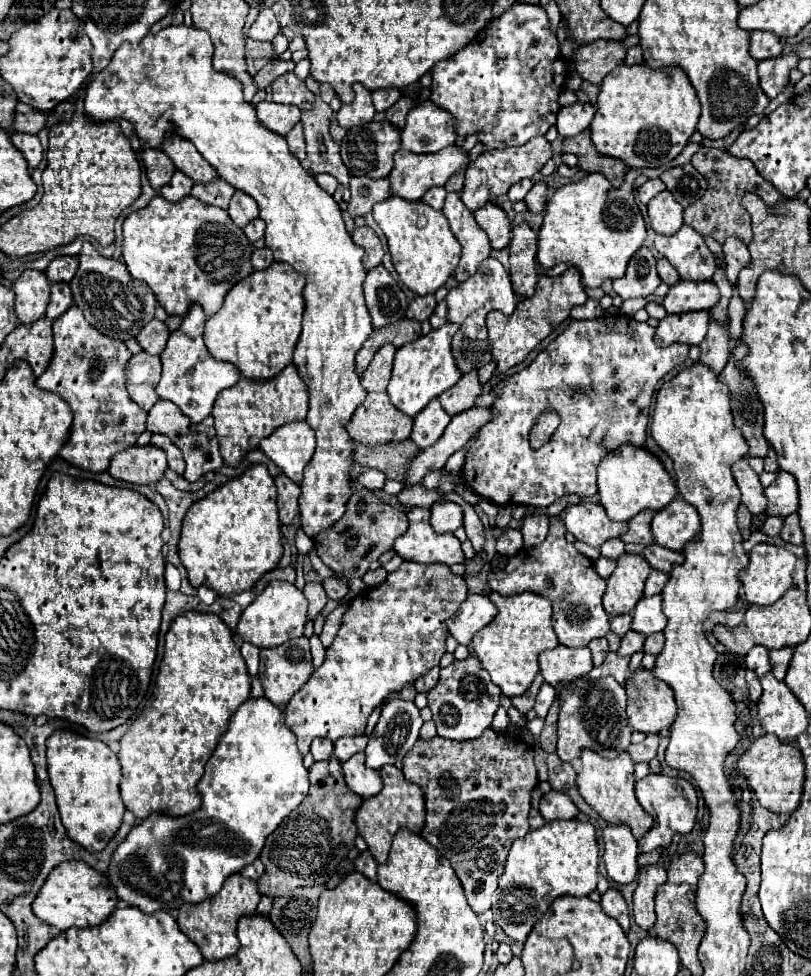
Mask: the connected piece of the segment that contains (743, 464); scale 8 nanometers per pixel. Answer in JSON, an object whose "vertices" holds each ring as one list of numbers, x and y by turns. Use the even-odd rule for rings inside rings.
{"vertices":[[739,460,737,464,733,464,733,476,737,480,737,486,741,488,741,502,747,506,747,510,751,514,763,514,767,508,767,500,763,494,765,488,749,462]]}

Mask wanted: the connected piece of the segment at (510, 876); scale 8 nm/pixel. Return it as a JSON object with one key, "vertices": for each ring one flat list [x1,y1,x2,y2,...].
{"vertices":[[557,820,557,822,547,822,543,824,539,830,529,830,525,838,515,840,509,856,507,856,507,864,505,864,505,872,499,878,499,886,497,892,493,894,493,906,491,912,495,916,495,924,503,928,503,932,517,940,517,942,525,942,529,932,533,930,535,922,547,912,547,908,551,906,551,902,559,896,589,896,595,886,597,886,597,862,599,860,599,846,595,840,595,828,589,822,581,822,581,820]]}

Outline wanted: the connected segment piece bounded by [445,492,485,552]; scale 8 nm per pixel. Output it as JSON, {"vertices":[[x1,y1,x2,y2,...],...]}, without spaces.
{"vertices":[[455,492,449,494,449,496,445,496,445,498,455,500,455,502,461,504,461,508,463,508,463,512,465,512,465,524,463,524,463,526,465,526,467,538,471,540,475,552,481,552,483,546,485,546,485,528,483,528,483,524,481,524,481,520,479,520,475,508,473,508,469,502,465,502,461,496,457,496]]}

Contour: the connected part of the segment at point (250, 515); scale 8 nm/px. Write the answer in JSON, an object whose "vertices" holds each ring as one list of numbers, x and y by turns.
{"vertices":[[265,464,249,466,241,476,227,480,223,486,201,498,185,514,185,524,181,528,179,558,187,568,189,582,197,588,201,584,213,588,217,594,237,594,249,590,265,572,273,570,283,554,281,544,281,522,275,504,275,484]]}

